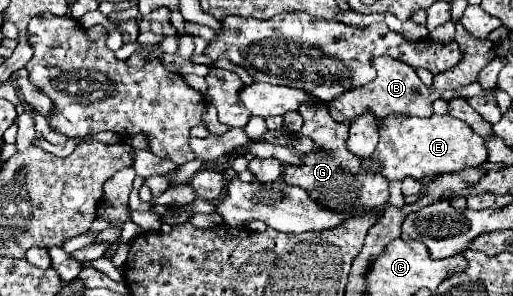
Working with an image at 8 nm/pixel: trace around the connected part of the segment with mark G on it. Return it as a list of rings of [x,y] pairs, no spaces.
[[[302,102],[298,112],[304,118],[304,124],[296,132],[296,138],[310,138],[318,150],[306,152],[306,154],[294,152],[302,160],[302,164],[296,166],[296,164],[282,162],[284,174],[280,180],[290,186],[298,186],[298,188],[306,190],[314,202],[318,202],[320,206],[324,206],[332,212],[356,216],[364,210],[384,206],[388,202],[388,180],[384,180],[376,172],[364,170],[362,158],[356,156],[354,152],[348,152],[346,140],[348,140],[350,122],[348,120],[344,120],[344,122],[332,120],[332,116],[328,114],[324,104]]]

